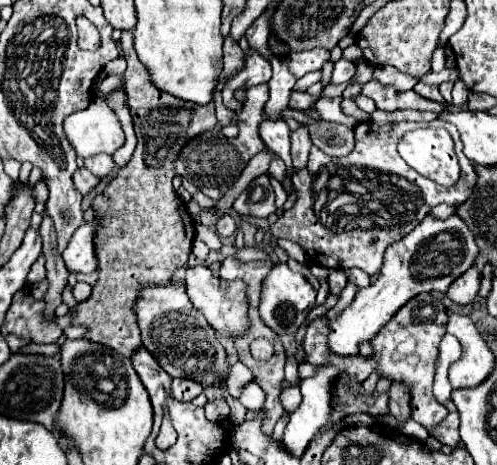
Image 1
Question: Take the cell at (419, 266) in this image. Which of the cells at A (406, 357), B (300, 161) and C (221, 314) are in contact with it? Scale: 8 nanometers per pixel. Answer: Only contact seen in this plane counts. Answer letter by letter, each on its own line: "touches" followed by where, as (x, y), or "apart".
A: touches (398, 310)
B: apart
C: apart

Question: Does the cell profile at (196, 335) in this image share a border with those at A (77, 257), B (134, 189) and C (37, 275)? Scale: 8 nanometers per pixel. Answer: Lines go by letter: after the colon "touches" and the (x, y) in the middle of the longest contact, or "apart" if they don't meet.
A: apart
B: touches (136, 304)
C: apart

